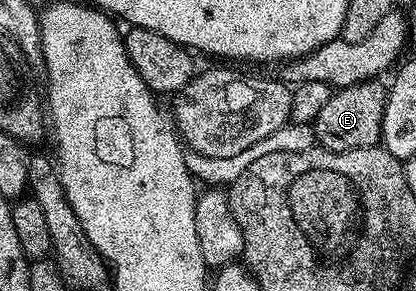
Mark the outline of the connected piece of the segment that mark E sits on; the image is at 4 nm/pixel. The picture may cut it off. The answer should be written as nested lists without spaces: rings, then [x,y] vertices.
[[[367,79],[364,83],[333,90],[330,101],[326,101],[322,113],[318,113],[316,118],[315,142],[327,151],[349,151],[377,146],[382,133],[382,113],[386,113],[387,96],[387,86],[376,79]]]

